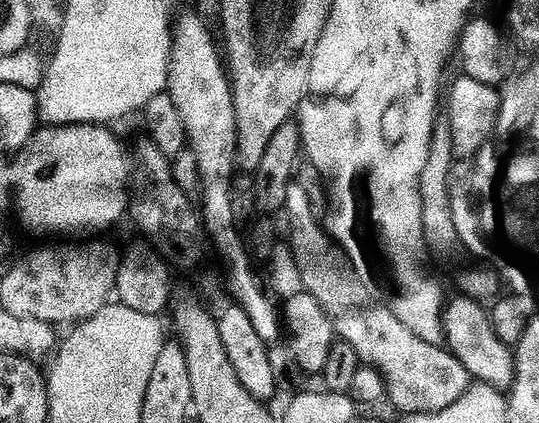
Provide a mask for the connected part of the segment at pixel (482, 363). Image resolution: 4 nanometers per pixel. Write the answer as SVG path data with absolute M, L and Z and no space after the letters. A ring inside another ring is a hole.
M471 301L462 303L449 302L446 307L446 318L442 327L448 330L448 343L453 355L468 370L473 380L489 383L495 388L508 389L512 386L512 377L516 374L516 360L514 351L500 339L492 324L491 318L486 314L483 306Z

